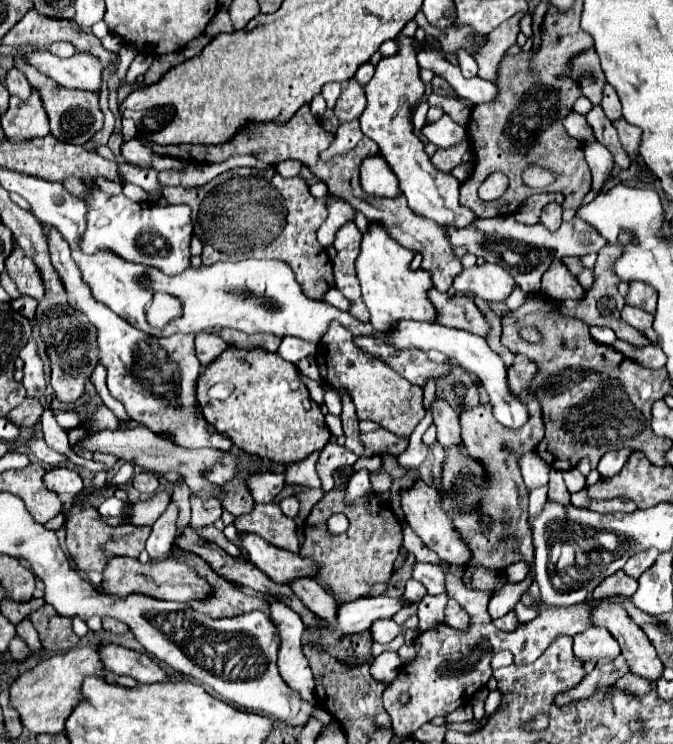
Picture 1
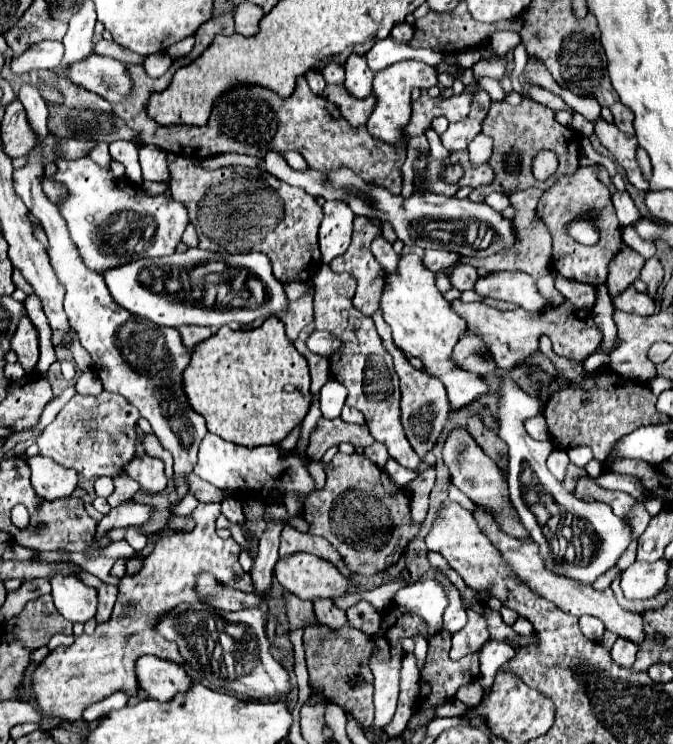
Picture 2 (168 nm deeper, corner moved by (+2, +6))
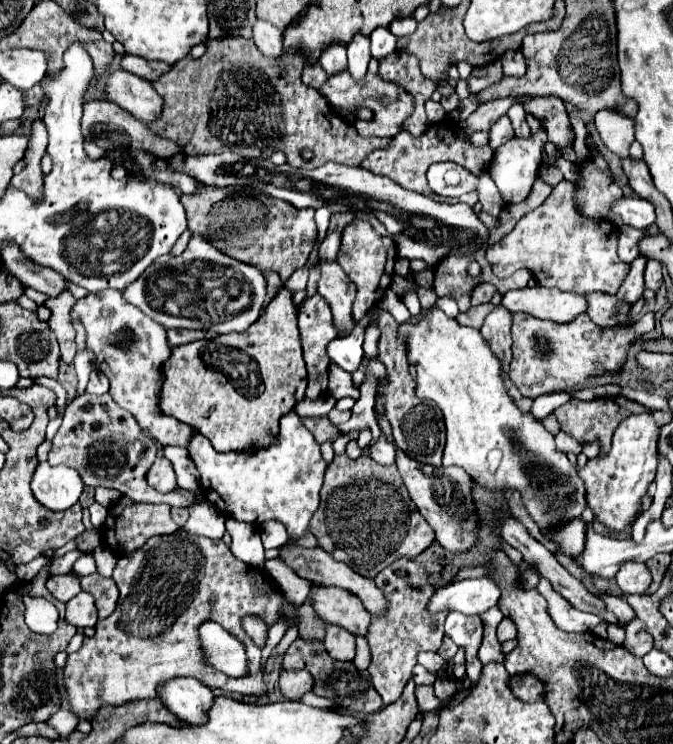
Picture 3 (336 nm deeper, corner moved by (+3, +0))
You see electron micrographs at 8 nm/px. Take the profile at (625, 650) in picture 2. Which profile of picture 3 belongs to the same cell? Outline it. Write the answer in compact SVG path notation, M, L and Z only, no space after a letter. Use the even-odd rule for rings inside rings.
M636 617L632 619L632 623L626 627L626 649L630 649L632 655L644 657L652 647L654 647L654 639L650 633L646 633L644 623Z

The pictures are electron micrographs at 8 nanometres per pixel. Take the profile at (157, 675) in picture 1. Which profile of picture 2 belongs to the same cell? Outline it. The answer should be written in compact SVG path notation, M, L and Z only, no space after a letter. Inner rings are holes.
M155 655L139 657L135 661L135 671L139 689L157 701L169 701L173 693L187 691L191 685L191 679L181 665Z

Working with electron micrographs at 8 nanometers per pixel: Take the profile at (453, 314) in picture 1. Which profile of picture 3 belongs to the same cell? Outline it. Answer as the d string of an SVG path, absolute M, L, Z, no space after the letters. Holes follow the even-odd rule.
M514 313L512 351L514 359L510 365L510 379L516 383L524 397L538 397L548 391L566 391L586 383L586 379L616 375L626 363L630 345L642 339L654 329L654 313L642 315L632 327L598 327L588 315L580 315L574 323L554 323L534 319L526 313Z

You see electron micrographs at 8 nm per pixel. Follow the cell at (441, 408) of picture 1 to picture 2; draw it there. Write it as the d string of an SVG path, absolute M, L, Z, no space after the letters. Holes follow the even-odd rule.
M455 427L449 437L443 443L443 463L449 469L451 483L459 487L475 505L487 509L489 513L495 513L495 519L503 529L507 529L513 537L529 537L527 531L523 531L523 525L519 525L519 519L515 517L515 509L511 509L511 501L507 497L507 485L505 477L497 469L495 461L483 453L483 449L475 443L475 439L469 435L465 427Z

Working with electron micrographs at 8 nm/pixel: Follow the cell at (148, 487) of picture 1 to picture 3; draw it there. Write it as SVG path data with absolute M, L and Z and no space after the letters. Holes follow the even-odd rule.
M158 455L158 459L154 461L148 475L148 483L160 493L170 493L176 489L176 475L172 463L164 455Z

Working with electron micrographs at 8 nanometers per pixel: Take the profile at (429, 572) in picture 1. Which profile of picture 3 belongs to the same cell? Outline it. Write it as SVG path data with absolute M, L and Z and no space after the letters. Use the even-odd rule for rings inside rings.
M450 612L446 617L446 635L466 651L466 675L476 683L482 673L478 649L482 645L482 621L475 615Z

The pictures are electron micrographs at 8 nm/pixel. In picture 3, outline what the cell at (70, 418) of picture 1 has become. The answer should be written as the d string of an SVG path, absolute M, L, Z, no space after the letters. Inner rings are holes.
M94 369L92 375L90 375L86 391L88 393L96 393L96 395L104 395L108 392L108 379L104 375L100 375L98 369Z

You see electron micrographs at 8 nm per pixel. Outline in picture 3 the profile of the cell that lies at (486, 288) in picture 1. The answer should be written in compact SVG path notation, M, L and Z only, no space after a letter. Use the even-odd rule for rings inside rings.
M524 287L502 295L502 305L510 307L512 313L528 313L538 319L550 319L556 323L570 323L580 313L588 311L586 297L560 291L558 287Z

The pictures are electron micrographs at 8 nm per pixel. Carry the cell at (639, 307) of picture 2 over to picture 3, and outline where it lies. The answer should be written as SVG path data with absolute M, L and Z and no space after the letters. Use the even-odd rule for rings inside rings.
M640 255L630 263L630 271L618 291L618 299L626 299L628 303L636 303L638 297L644 293L644 267L646 267L648 257Z

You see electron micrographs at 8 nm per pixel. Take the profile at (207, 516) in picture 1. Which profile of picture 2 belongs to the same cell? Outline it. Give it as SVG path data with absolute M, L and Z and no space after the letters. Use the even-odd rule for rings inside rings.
M199 503L195 511L191 514L192 519L195 522L195 527L191 533L187 535L169 535L165 539L161 539L153 553L149 557L143 559L143 569L141 573L133 575L133 577L123 577L117 585L119 589L119 595L117 595L117 603L115 603L115 609L113 609L113 615L107 623L101 623L97 625L95 633L93 635L81 635L75 639L75 643L71 647L57 647L53 649L39 665L37 669L33 671L31 675L31 689L33 689L33 695L37 699L37 707L41 709L41 713L45 717L55 717L55 719L61 719L61 721L79 721L83 711L91 705L91 703L97 703L105 697L109 697L111 693L115 691L125 691L129 695L135 695L137 693L137 677L135 677L135 659L141 657L141 655L155 655L155 657L161 657L161 659L169 659L169 661L175 661L175 663L183 663L183 659L179 657L179 651L177 651L177 645L165 641L163 637L159 637L151 625L163 615L167 613L167 609L173 609L175 605L179 605L181 601L187 601L187 603L195 603L199 601L199 597L195 595L193 587L195 587L195 575L199 571L211 571L215 575L217 581L221 581L223 585L229 585L229 587L235 587L235 589L241 589L241 591L247 591L247 593L253 593L253 583L251 583L251 577L249 573L245 573L239 565L239 543L229 537L229 539L221 539L217 533L215 533L215 519L219 517L221 513L221 503Z

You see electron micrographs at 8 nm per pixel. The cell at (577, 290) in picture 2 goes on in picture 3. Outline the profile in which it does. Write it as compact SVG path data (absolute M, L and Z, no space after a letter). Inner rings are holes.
M588 295L588 315L600 327L616 327L616 325L632 325L634 321L628 317L630 303L610 295Z

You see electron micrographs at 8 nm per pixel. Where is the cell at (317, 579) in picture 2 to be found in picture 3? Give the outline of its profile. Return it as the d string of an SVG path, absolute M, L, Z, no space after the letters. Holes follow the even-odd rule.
M318 587L318 595L314 595L314 609L328 625L338 625L352 635L368 635L370 613L356 595L344 589Z

